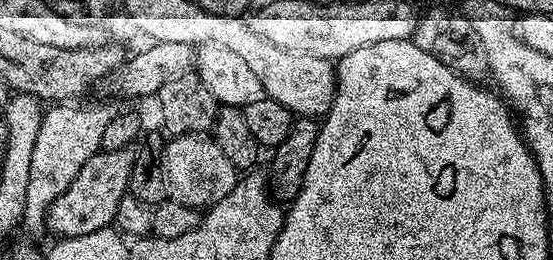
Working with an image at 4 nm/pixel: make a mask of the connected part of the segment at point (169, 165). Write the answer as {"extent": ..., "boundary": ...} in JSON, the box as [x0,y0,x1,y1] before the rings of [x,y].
{"extent":[163,133,237,210],"boundary":[[[181,133],[172,136],[163,147],[163,178],[167,184],[170,200],[187,205],[190,209],[206,210],[216,205],[229,191],[233,191],[237,180],[237,171],[229,159],[225,159],[225,151],[217,147],[217,143],[202,133]]]}

